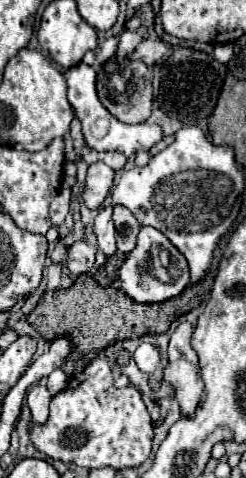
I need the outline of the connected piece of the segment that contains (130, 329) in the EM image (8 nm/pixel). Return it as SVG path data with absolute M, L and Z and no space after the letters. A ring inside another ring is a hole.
M216 265L212 267L210 275L206 279L202 279L196 285L188 285L182 295L168 299L164 303L136 303L132 301L122 289L118 287L100 287L90 275L78 275L74 285L70 289L56 289L56 291L46 291L36 309L28 315L28 323L46 339L46 341L54 341L60 335L70 339L72 343L72 353L64 359L64 371L68 377L84 371L90 361L104 351L108 345L112 345L112 341L124 341L124 339L134 339L134 337L142 337L142 335L160 335L164 331L168 331L170 323L174 319L178 319L180 315L186 315L188 311L192 311L194 307L198 307L202 301L208 299L208 289L212 285L214 279L214 271Z

